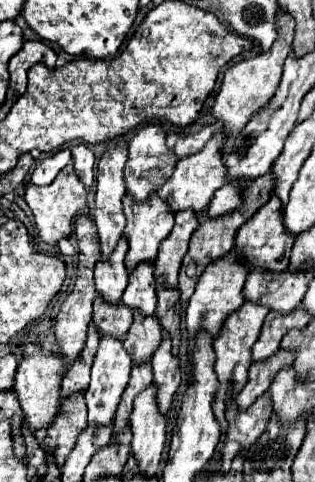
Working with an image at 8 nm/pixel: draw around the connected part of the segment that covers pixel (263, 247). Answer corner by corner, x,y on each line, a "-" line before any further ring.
271,194
269,202
263,204
261,210
257,210
253,218
249,218
249,222
245,222
239,228
235,238
235,248
245,256
249,268
265,268
271,272
281,272
289,266
293,242
295,242
295,234
291,234
283,224
283,204
275,194

